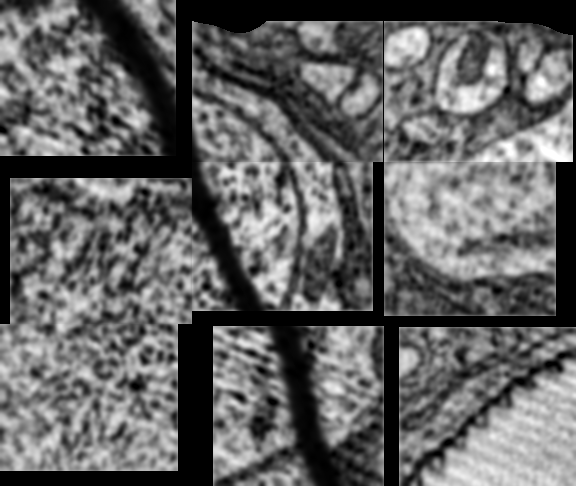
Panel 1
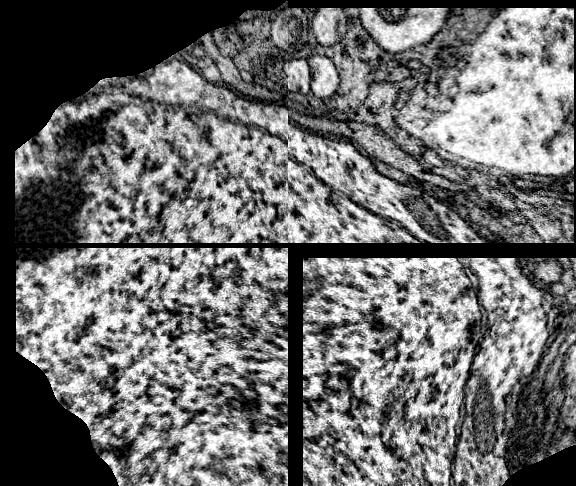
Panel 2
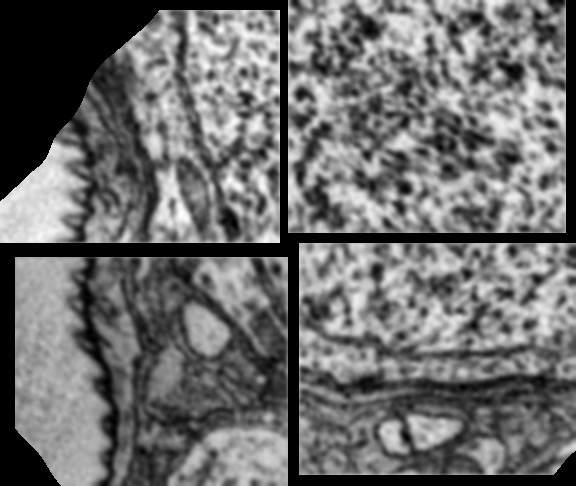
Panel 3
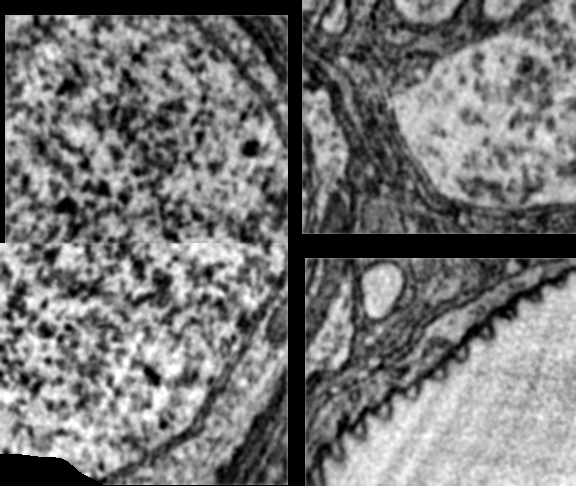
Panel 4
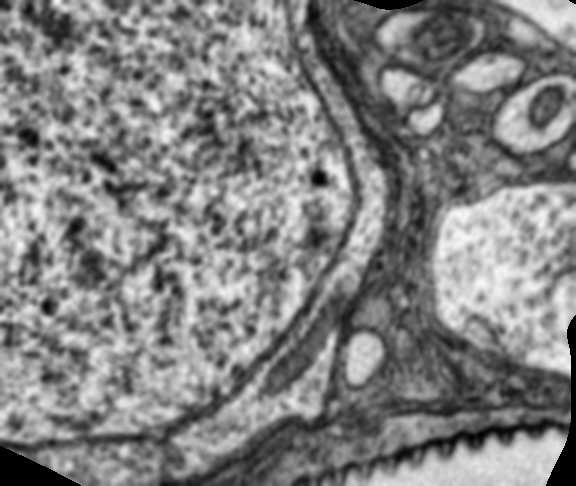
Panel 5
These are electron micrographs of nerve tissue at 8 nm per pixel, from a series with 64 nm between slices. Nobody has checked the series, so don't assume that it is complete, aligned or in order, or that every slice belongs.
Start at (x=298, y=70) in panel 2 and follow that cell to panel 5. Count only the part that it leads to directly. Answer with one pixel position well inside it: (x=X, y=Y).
(x=406, y=92)

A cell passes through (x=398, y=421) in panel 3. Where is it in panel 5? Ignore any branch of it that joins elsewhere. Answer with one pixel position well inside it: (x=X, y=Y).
(x=423, y=123)

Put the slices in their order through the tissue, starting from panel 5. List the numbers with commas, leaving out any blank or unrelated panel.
5, 4, 3, 1, 2

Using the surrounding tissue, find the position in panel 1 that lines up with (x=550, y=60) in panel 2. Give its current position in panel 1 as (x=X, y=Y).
(x=519, y=168)

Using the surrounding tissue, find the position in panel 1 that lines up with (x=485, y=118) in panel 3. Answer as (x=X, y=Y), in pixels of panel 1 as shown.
(x=127, y=202)

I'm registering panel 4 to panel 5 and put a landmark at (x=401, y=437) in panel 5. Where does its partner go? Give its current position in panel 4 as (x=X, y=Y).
(x=439, y=340)

